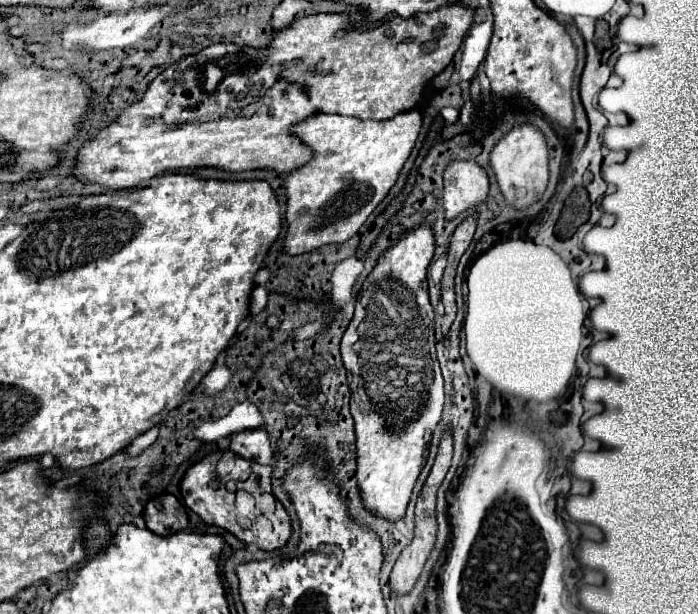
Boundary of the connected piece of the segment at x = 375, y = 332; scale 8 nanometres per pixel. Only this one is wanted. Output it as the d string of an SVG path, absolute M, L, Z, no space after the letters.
M417 225L393 241L363 281L355 315L341 339L357 431L359 489L365 507L389 521L405 515L445 401L427 295L427 267L433 253L435 239L429 225Z

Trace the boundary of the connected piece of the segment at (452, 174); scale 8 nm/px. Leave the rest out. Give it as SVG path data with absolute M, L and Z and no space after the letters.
M455 159L443 173L443 207L445 219L453 219L471 205L485 201L489 179L485 169L473 159Z

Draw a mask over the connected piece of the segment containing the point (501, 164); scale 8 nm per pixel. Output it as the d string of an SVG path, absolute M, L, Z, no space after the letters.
M529 123L515 125L497 141L497 145L491 151L491 167L497 175L499 189L505 195L505 201L515 209L525 209L537 199L541 199L549 177L547 163L549 163L549 147L545 135L535 125Z

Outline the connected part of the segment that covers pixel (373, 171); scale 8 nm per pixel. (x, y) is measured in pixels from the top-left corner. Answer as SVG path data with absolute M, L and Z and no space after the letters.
M419 109L399 113L387 121L361 121L317 113L297 123L293 135L299 135L299 141L313 151L313 157L285 177L287 231L283 253L303 255L317 247L351 239L395 185L419 129Z

